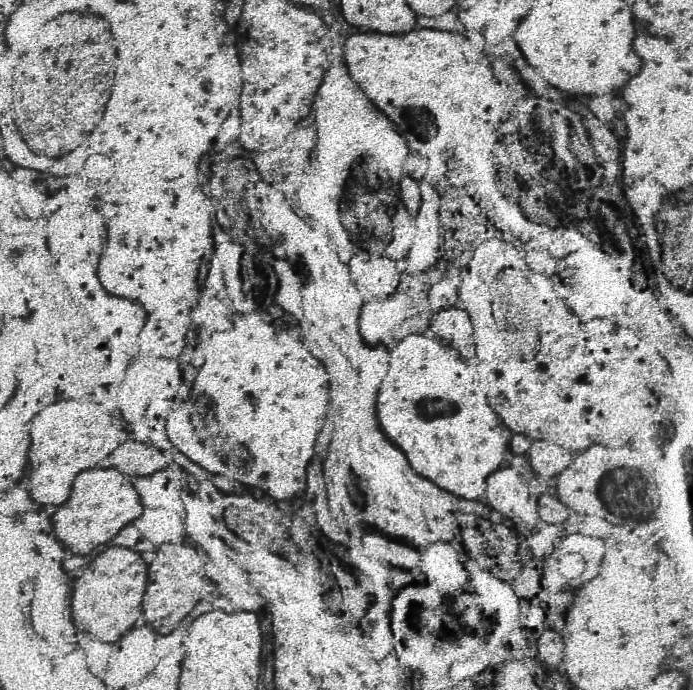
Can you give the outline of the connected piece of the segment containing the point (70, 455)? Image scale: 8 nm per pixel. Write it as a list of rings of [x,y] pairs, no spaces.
[[[56,401],[44,407],[32,425],[32,447],[30,447],[30,465],[32,465],[32,479],[30,479],[30,493],[32,499],[46,507],[50,503],[64,505],[74,491],[74,481],[84,471],[98,467],[98,463],[112,455],[118,447],[120,431],[114,427],[112,417],[106,409],[92,401]]]

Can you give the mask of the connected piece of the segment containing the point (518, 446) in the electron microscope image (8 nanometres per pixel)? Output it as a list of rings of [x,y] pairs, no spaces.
[[[514,435],[514,439],[512,439],[512,453],[520,455],[520,457],[526,457],[528,451],[530,451],[530,445],[532,445],[530,437],[526,437],[526,435]]]

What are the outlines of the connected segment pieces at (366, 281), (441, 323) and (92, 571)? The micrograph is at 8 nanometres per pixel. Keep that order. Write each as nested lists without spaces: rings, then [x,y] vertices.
[[[354,255],[350,259],[350,273],[358,287],[364,287],[378,299],[390,297],[400,281],[400,273],[392,257]]]
[[[458,307],[438,309],[438,313],[430,319],[430,329],[446,339],[462,357],[474,357],[474,341],[472,341],[472,323],[466,311]]]
[[[120,545],[108,547],[86,567],[82,577],[78,577],[76,581],[72,597],[74,625],[84,633],[92,633],[104,643],[118,641],[134,627],[136,619],[142,615],[146,585],[148,565],[144,563],[142,555]]]

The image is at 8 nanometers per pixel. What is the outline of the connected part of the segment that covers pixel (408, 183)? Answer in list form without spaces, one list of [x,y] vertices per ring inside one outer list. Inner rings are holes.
[[[404,175],[402,179],[402,201],[410,213],[422,205],[422,183],[414,181],[410,175]]]

